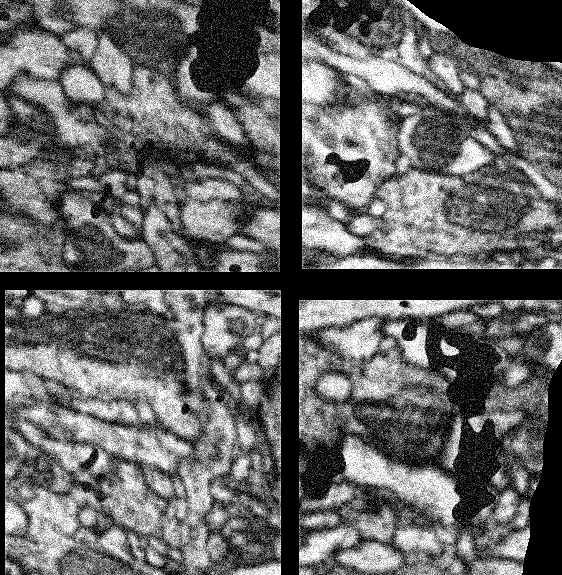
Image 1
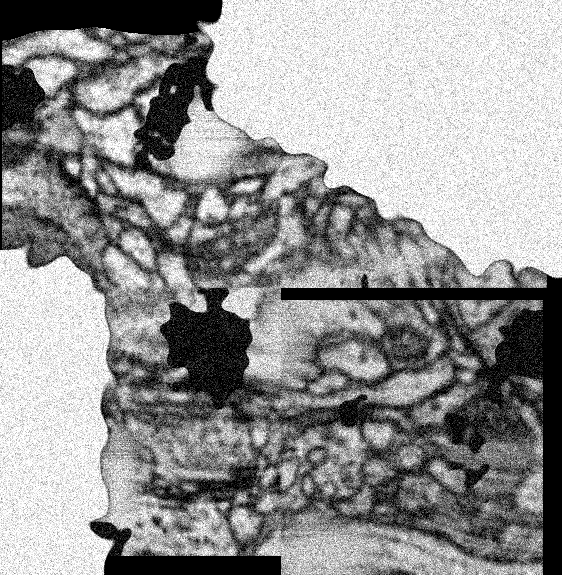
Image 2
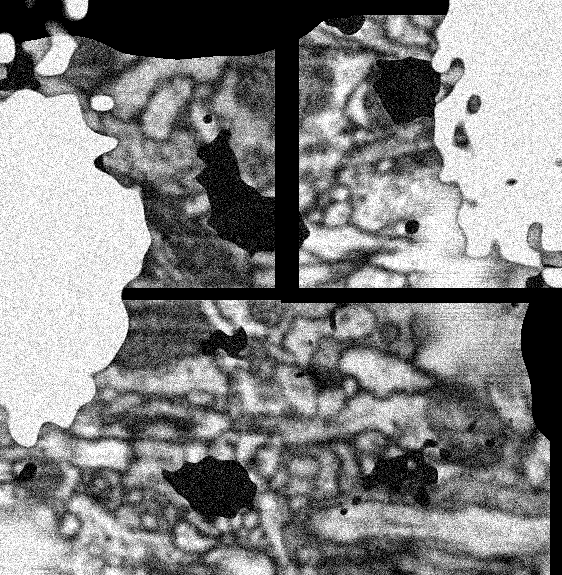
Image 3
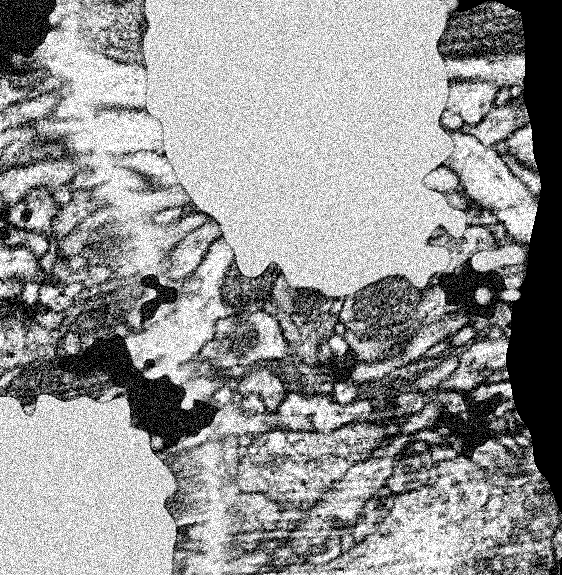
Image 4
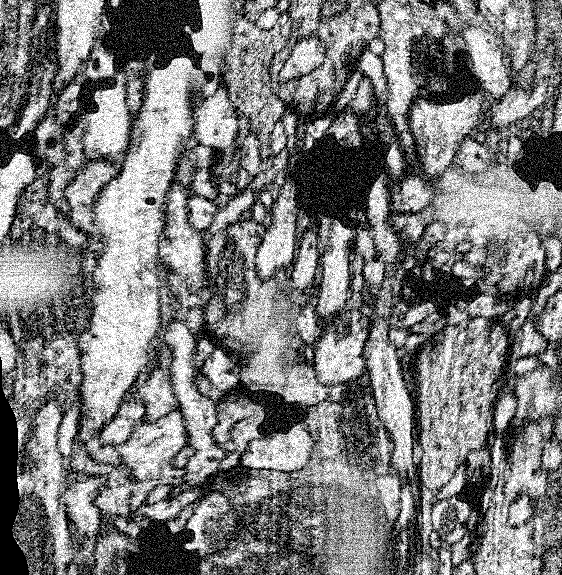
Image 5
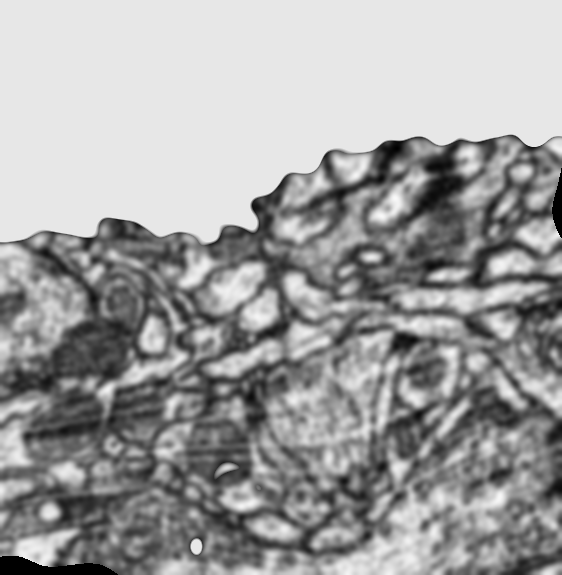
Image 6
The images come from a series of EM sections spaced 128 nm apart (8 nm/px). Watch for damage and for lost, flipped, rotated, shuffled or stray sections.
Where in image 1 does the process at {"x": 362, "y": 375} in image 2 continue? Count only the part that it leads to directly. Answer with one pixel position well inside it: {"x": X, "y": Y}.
{"x": 428, "y": 489}

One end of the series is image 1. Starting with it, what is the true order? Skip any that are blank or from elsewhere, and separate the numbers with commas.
1, 3, 2, 5, 6, 4

